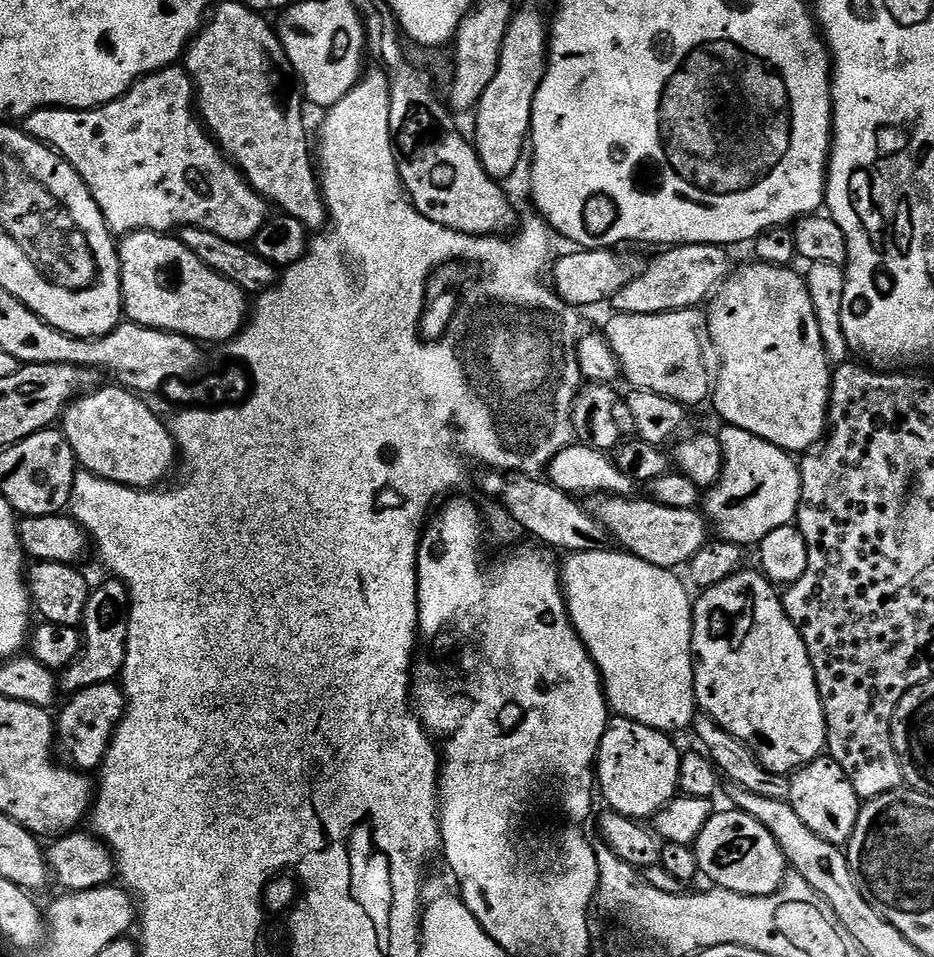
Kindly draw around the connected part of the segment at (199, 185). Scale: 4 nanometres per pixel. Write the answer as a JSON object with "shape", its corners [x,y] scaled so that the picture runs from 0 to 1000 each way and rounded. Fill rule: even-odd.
{"shape":[[[185,69],[176,71],[171,75],[165,75],[162,79],[155,79],[152,84],[147,84],[132,100],[124,104],[119,104],[117,109],[111,109],[108,113],[91,113],[82,115],[80,113],[42,113],[36,119],[32,119],[24,126],[27,138],[36,146],[43,146],[46,150],[60,156],[69,166],[79,173],[79,178],[92,190],[96,203],[101,207],[103,214],[109,219],[111,231],[116,238],[125,248],[132,249],[139,242],[175,242],[183,243],[185,240],[195,238],[215,238],[225,240],[225,245],[233,245],[233,249],[249,251],[256,255],[273,252],[276,240],[282,236],[283,231],[289,225],[289,214],[282,205],[277,205],[261,187],[260,180],[241,163],[234,150],[218,133],[211,114],[208,112],[208,89],[206,80],[201,78],[201,72],[197,69]]]}

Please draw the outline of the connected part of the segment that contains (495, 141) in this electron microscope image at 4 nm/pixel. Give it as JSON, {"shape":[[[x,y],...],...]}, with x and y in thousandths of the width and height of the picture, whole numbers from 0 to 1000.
{"shape":[[[561,8],[549,16],[542,31],[542,40],[537,44],[537,56],[533,65],[533,77],[529,77],[525,90],[516,98],[513,109],[507,114],[510,121],[510,142],[507,149],[510,160],[520,178],[531,188],[543,189],[543,184],[552,180],[557,166],[562,166],[563,152],[567,146],[570,137],[570,116],[572,115],[572,102],[576,98],[576,90],[580,86],[582,75],[587,72],[587,44],[589,41],[589,25],[574,8]]]}

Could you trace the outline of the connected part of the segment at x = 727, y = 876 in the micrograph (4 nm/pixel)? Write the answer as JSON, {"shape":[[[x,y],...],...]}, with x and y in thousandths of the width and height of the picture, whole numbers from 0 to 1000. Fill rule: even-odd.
{"shape":[[[781,844],[775,848],[766,847],[756,863],[745,877],[741,884],[746,897],[748,912],[756,915],[761,925],[768,928],[782,930],[784,933],[794,933],[800,936],[823,936],[836,927],[840,916],[844,914],[843,899],[837,892],[836,885],[832,878],[816,859],[789,844]]]}

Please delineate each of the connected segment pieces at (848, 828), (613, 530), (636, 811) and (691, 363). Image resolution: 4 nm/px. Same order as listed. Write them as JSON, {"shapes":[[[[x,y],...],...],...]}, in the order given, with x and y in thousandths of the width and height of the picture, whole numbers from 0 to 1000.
{"shapes":[[[[883,788],[859,800],[846,811],[846,830],[843,835],[847,840],[850,851],[876,871],[884,880],[896,884],[906,884],[914,871],[914,863],[919,863],[919,851],[921,850],[922,834],[910,821],[906,813],[906,805],[897,800],[890,790]]],[[[640,518],[632,528],[636,540],[651,553],[658,567],[676,581],[696,587],[696,591],[728,596],[740,587],[754,568],[759,567],[760,549],[753,534],[719,532],[697,520],[681,521],[677,518]]],[[[656,747],[654,751],[651,753],[651,762],[649,763],[649,767],[645,771],[645,775],[642,776],[642,783],[640,784],[640,788],[638,789],[638,817],[640,820],[641,831],[647,831],[647,836],[651,839],[650,843],[654,845],[654,847],[663,848],[667,853],[677,854],[678,857],[682,859],[693,858],[692,855],[701,854],[702,850],[708,848],[710,844],[715,842],[715,839],[718,836],[724,835],[726,829],[728,828],[728,791],[730,789],[729,783],[724,783],[724,777],[718,768],[713,765],[706,765],[704,763],[700,763],[696,759],[687,759],[687,754],[679,754],[675,750],[670,750],[669,748]]],[[[748,321],[727,323],[715,327],[666,327],[655,330],[651,339],[649,352],[651,362],[655,364],[663,376],[667,396],[677,400],[678,406],[687,410],[699,410],[725,418],[730,423],[749,422],[760,414],[760,389],[754,377],[754,359],[756,364],[756,330]]]]}

